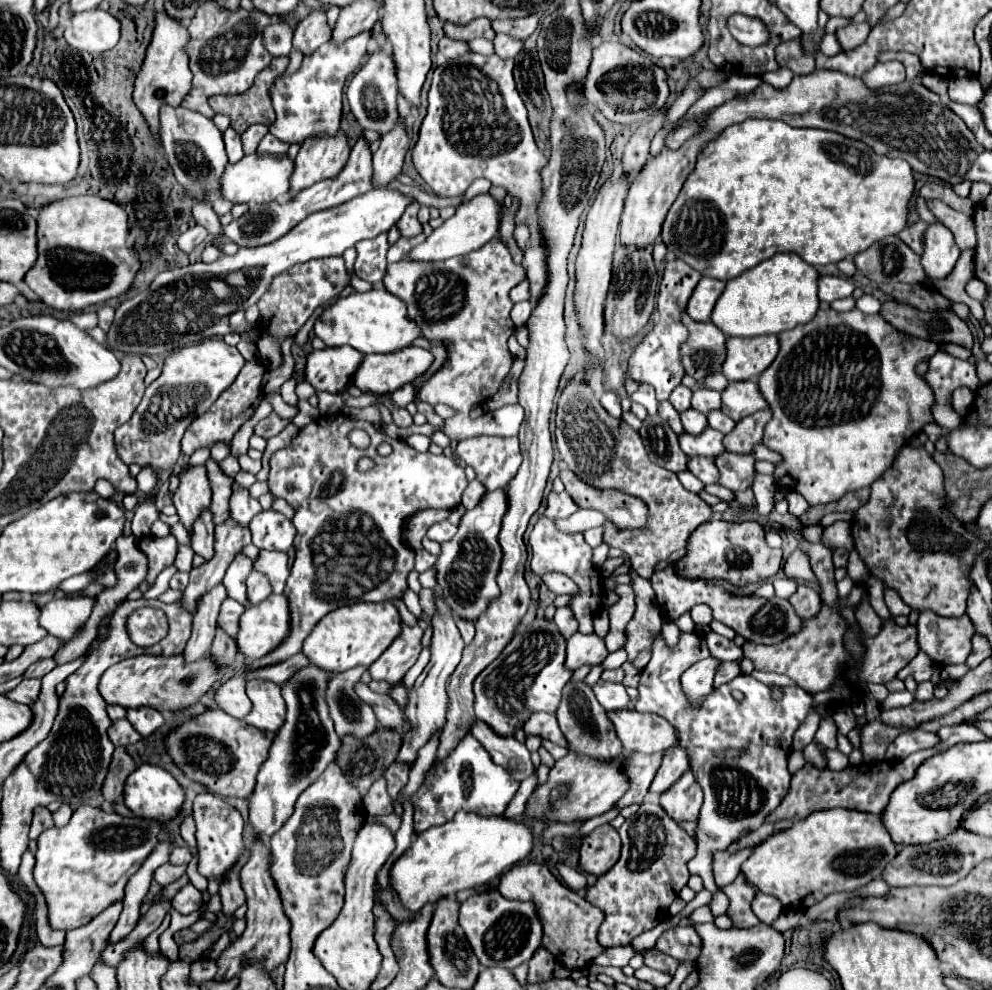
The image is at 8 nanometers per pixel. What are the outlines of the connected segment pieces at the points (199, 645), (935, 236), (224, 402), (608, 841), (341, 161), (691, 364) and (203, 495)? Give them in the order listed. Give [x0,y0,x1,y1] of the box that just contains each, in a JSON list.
[[183,584,225,662],[921,222,961,278],[181,360,265,456],[579,824,621,876],[291,132,349,194],[681,314,727,382],[173,466,211,534]]

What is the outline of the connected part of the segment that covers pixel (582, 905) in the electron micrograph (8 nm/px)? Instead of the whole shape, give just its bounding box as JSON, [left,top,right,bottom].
[499,862,605,970]

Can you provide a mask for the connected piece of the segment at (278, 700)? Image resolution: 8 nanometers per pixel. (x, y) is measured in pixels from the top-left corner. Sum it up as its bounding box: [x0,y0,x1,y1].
[245,680,287,732]

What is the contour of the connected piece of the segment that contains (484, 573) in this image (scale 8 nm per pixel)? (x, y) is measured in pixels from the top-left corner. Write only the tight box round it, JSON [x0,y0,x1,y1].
[433,488,509,622]

